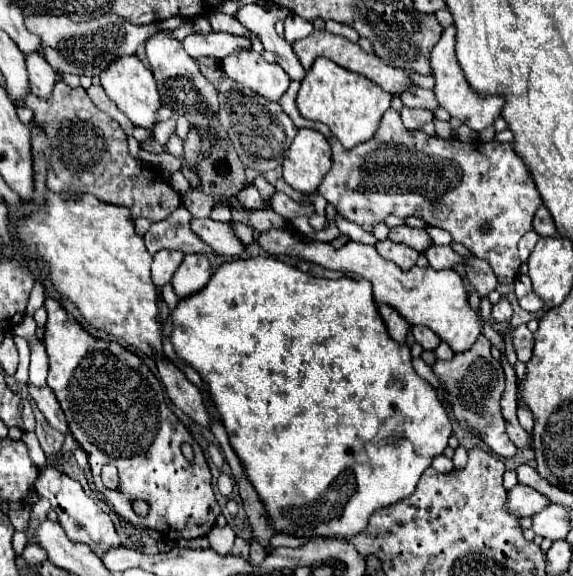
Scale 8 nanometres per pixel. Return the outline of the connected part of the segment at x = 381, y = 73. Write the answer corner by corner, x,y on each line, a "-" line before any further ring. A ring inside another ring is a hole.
315,30
315,32
309,34
307,38
301,38
301,40
293,42
293,50
295,50
295,54
297,54
301,66
303,66
307,72
309,72
313,60
319,58
319,56
323,56
323,58
333,60
335,64
339,64
339,66
345,68
345,70
357,72
357,74
361,74
361,76
367,76
369,80
373,80
375,84
379,84
381,88
385,88
385,90
391,92
391,94
397,94
397,92
401,92
401,88
407,88
409,84
413,84
413,82
409,80
409,76
407,76
403,70
397,70
397,68
385,64
385,60
377,58
375,54
363,52
363,50
359,48
359,44
353,44
353,42
349,42
349,40
343,38
343,36
329,34
327,30

